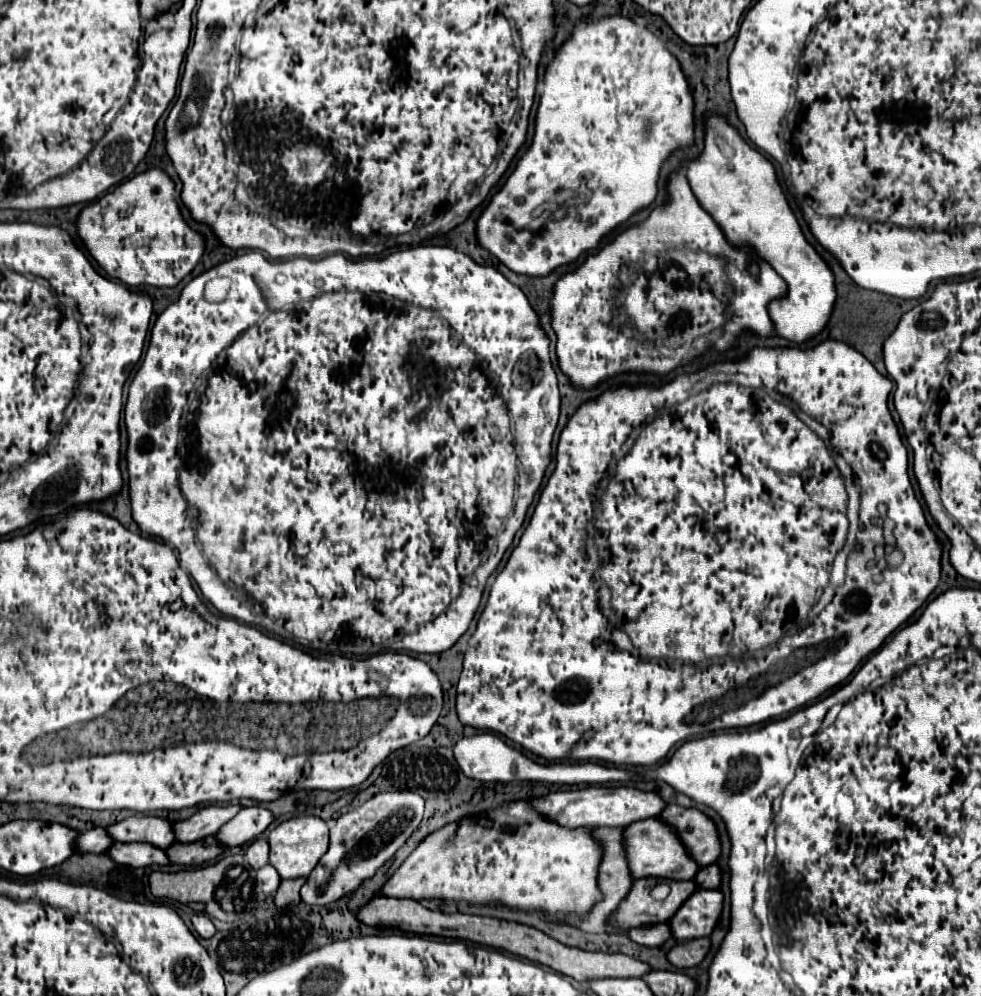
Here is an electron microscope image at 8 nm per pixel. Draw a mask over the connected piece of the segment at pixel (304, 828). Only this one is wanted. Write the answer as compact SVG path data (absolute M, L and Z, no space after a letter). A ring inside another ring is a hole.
M296 816L278 824L270 832L270 864L282 878L310 876L318 860L328 850L328 824L316 816Z

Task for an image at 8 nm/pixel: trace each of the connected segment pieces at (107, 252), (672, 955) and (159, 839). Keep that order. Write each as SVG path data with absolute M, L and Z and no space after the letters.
M158 168L146 170L116 190L104 194L96 204L86 206L76 222L78 234L94 260L112 276L128 286L166 286L172 288L188 276L204 252L204 238L194 232L182 218L174 202L174 182Z
M696 938L696 940L684 942L684 944L676 944L668 952L668 960L676 968L690 968L690 966L696 966L696 964L700 964L704 960L710 946L712 946L710 938Z
M130 816L108 826L106 832L114 842L150 842L164 850L176 842L172 824L156 816Z

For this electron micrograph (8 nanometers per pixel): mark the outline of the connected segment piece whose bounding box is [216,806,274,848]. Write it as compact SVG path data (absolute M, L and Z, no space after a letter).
M260 806L244 808L244 810L240 810L240 814L236 818L226 822L222 826L222 830L218 830L216 836L226 846L234 848L234 846L240 846L244 842L258 838L270 826L272 818L274 818L272 812L266 808L260 808Z

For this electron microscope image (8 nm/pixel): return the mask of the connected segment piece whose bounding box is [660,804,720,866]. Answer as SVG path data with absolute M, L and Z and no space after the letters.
M668 804L660 816L664 822L670 822L690 856L700 864L714 864L720 856L720 834L716 824L696 808L682 808L678 804Z

